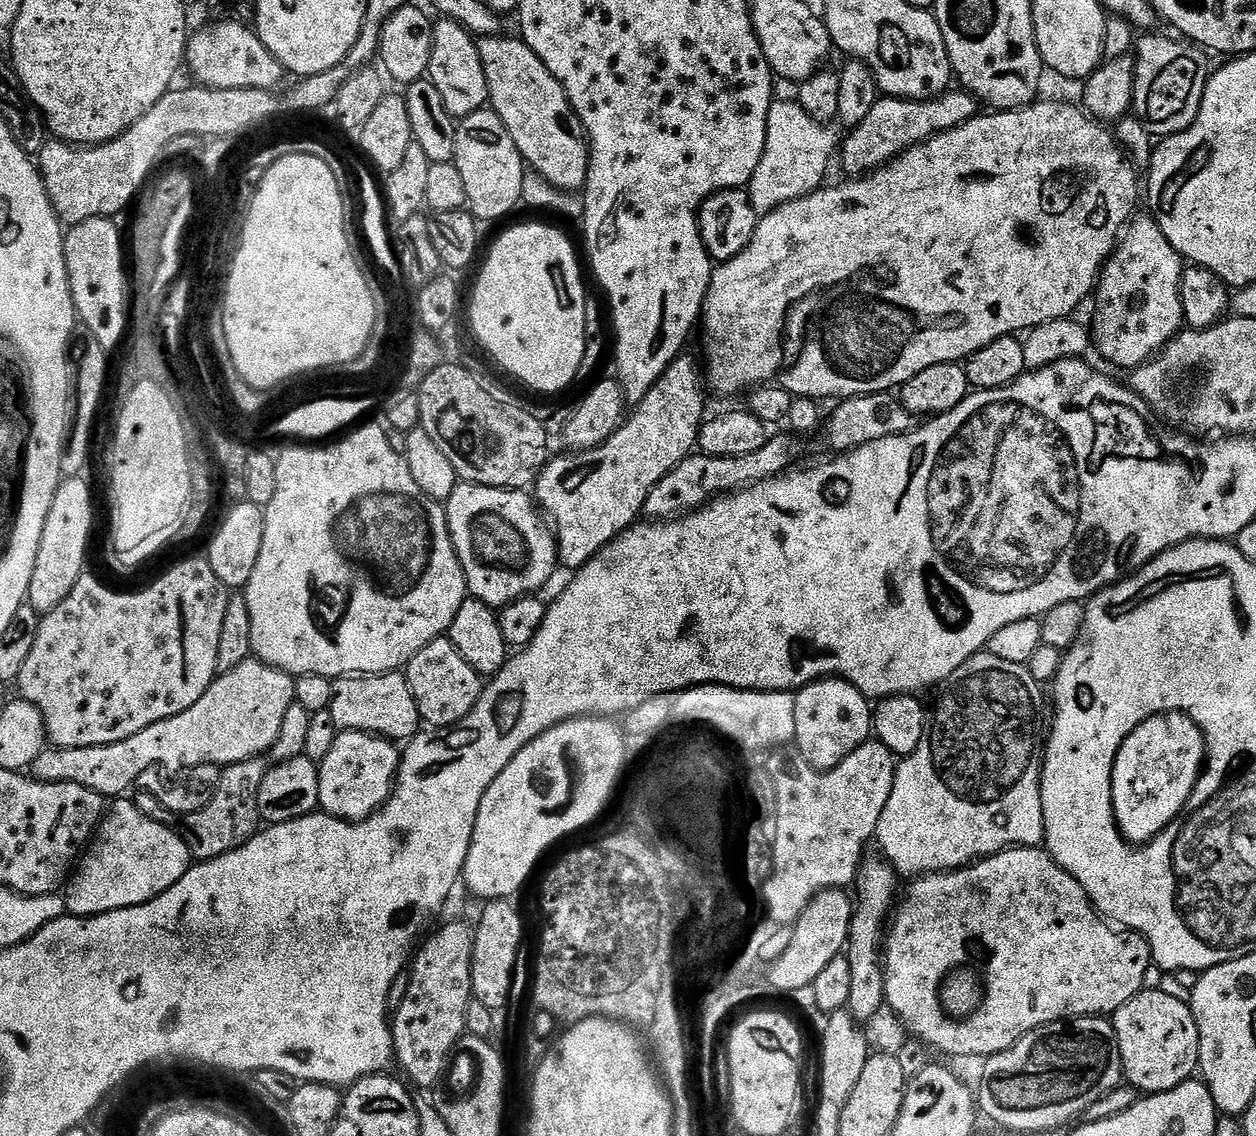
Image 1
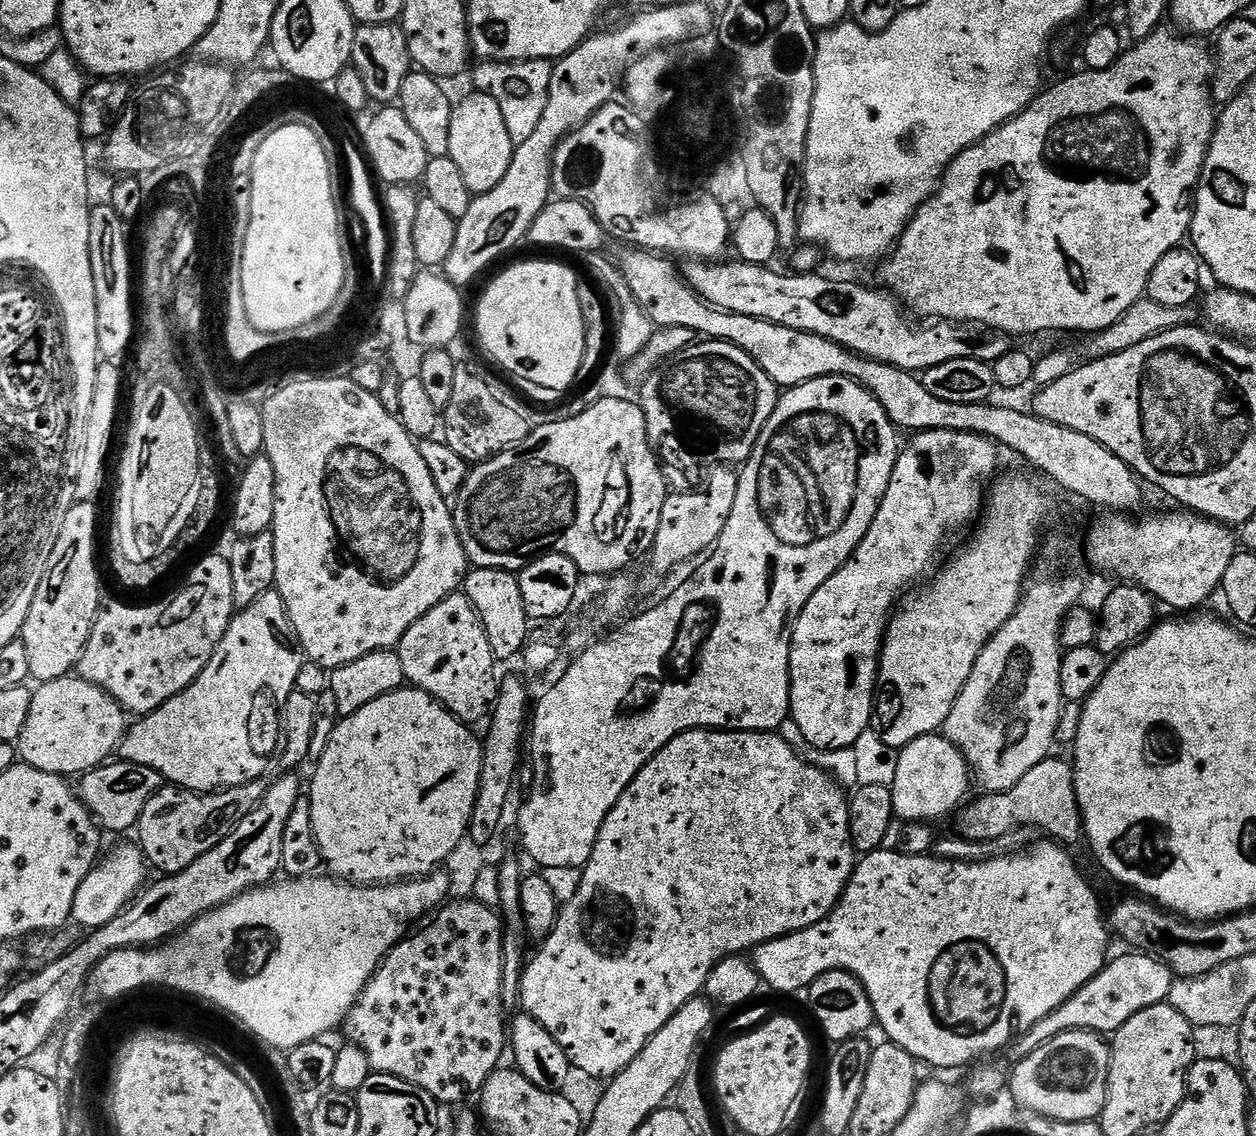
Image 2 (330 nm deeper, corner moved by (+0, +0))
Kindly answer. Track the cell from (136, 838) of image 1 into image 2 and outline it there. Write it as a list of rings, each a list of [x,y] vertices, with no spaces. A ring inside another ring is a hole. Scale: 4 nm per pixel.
[[[139,843],[120,844],[103,853],[102,859],[93,866],[90,874],[86,874],[86,882],[78,886],[78,894],[74,894],[72,920],[89,930],[106,926],[115,916],[127,908],[138,893],[145,887],[144,868],[146,861]]]

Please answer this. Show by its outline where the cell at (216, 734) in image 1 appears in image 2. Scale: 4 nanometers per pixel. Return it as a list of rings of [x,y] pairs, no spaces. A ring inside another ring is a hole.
[[[275,590],[262,594],[258,602],[233,615],[216,653],[195,682],[129,727],[120,742],[119,759],[150,766],[163,774],[169,785],[189,788],[191,792],[215,792],[221,786],[233,788],[267,777],[268,759],[277,755],[282,744],[280,714],[286,698],[295,689],[298,670],[302,670],[305,663],[306,657],[298,650],[282,598]]]

